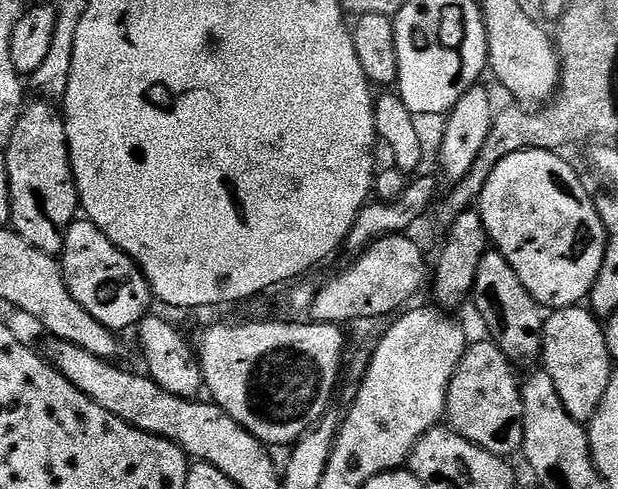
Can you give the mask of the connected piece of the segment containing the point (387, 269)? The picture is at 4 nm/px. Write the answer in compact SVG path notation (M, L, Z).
M387 234L384 238L377 238L377 240L375 240L374 243L372 243L372 245L366 247L366 249L361 251L361 253L359 253L355 258L358 259L356 259L355 262L351 264L351 266L344 267L343 270L339 272L339 274L332 275L331 278L323 284L323 286L319 285L317 287L314 296L314 303L310 306L308 311L309 317L313 319L315 323L347 324L346 322L354 322L357 320L357 318L382 318L385 316L385 314L390 314L389 316L397 315L399 311L401 311L403 308L409 307L411 303L413 303L410 301L412 301L413 298L417 296L418 289L420 289L421 286L425 284L425 282L427 285L428 266L426 270L426 258L424 255L422 255L421 248L418 247L417 244L414 243L412 239L410 239L410 236L407 236L406 234Z

